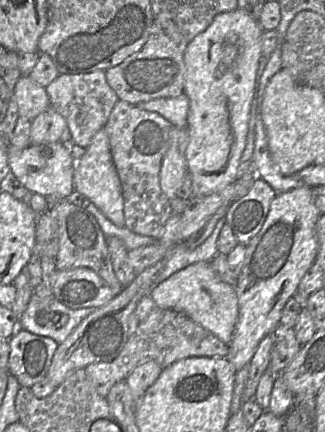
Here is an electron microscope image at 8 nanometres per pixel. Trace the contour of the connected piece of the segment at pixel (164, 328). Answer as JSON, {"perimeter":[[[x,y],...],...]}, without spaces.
{"perimeter":[[[144,295],[129,319],[128,339],[119,355],[109,362],[93,363],[84,368],[96,392],[106,397],[110,389],[119,381],[126,380],[140,364],[153,360],[166,368],[176,361],[189,357],[225,358],[228,345],[207,329],[196,324],[184,313],[158,306],[149,295]]]}

